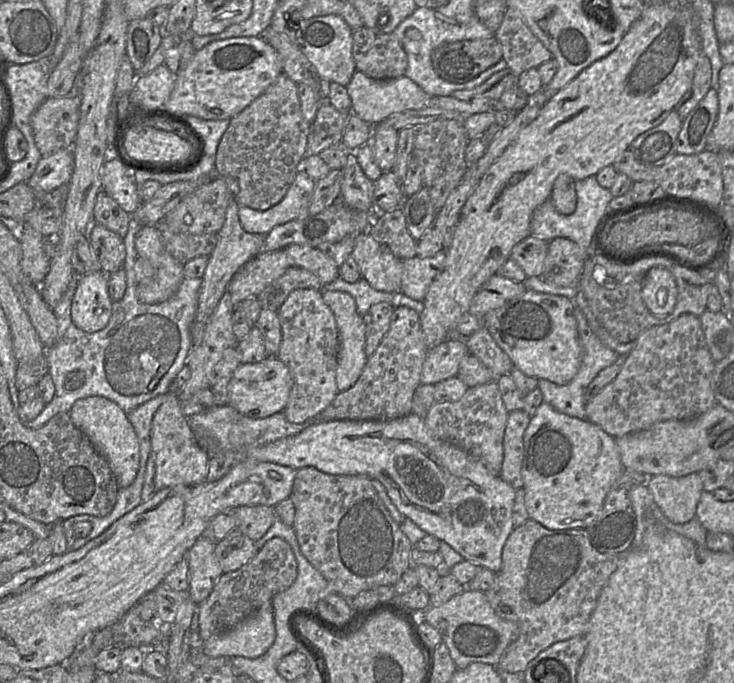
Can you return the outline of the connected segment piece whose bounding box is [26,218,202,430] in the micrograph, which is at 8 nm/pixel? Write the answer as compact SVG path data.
M135 219L130 220L128 231L123 238L126 249L123 269L126 273L126 291L120 301L112 303L112 314L106 327L94 333L77 328L71 318L71 301L78 285L80 276L74 274L60 302L52 310L58 322L58 340L54 346L46 348L45 354L49 364L49 374L55 385L55 395L44 410L26 425L37 430L44 426L58 413L69 413L74 403L90 396L102 396L119 405L125 412L132 411L137 406L171 390L174 380L186 364L192 347L191 325L194 321L198 304L198 293L201 279L184 278L178 291L165 302L158 304L141 303L136 294L138 281L134 264L138 257L135 248L135 236L142 228Z

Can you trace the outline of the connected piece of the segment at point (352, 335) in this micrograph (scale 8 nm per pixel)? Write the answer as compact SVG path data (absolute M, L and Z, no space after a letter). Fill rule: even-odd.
M322 291L324 302L334 314L339 333L336 384L339 392L351 388L367 362L365 324L354 298L342 291Z

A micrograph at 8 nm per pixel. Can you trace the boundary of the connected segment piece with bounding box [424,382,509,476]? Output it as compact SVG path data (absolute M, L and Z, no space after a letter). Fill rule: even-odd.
M490 382L469 387L458 401L436 402L426 414L424 421L433 437L479 458L492 475L499 476L504 458L503 439L508 414L497 383Z

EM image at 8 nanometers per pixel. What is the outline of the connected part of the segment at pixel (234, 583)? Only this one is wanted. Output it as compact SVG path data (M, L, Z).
M274 537L264 544L257 555L239 569L220 576L210 596L198 606L199 633L202 640L223 634L253 614L272 598L288 589L298 575L298 563L291 546Z

